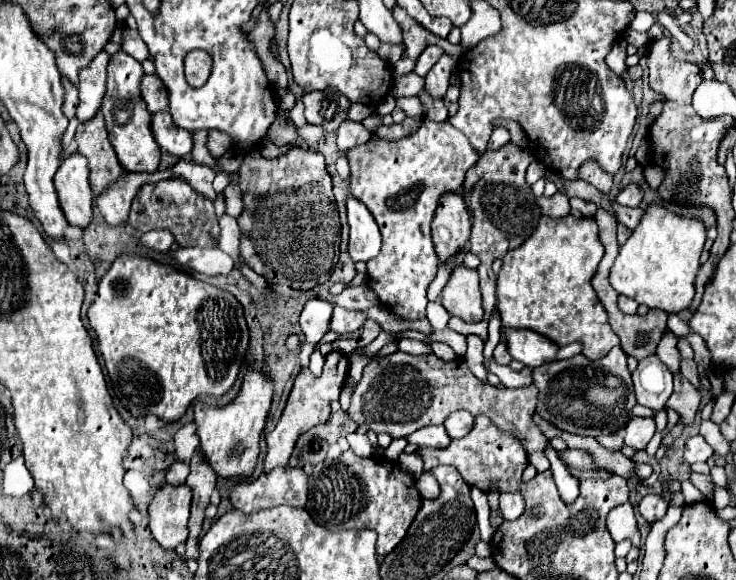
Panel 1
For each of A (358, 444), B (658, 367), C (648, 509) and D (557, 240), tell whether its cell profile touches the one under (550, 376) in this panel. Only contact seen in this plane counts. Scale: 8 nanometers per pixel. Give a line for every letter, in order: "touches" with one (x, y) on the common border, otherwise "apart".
A: apart
B: touches (633, 389)
C: apart
D: touches (599, 358)

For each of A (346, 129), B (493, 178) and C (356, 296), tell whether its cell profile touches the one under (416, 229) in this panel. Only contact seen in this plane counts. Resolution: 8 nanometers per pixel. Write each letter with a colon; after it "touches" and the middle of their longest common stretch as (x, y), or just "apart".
A: touches (358, 145)
B: touches (469, 170)
C: touches (374, 292)

